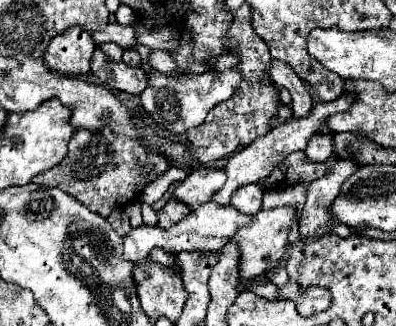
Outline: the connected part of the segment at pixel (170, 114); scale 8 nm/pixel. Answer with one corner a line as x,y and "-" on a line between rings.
232,66
224,72
204,72
204,74
188,74
182,78
170,78
166,74
160,74
156,70
150,72
150,80
146,90
140,94
142,106
148,114
152,114
152,118
166,128
172,134
186,134
190,128
200,126
206,118
206,114
222,100
230,100
230,96
234,96
240,88
242,82
242,72

